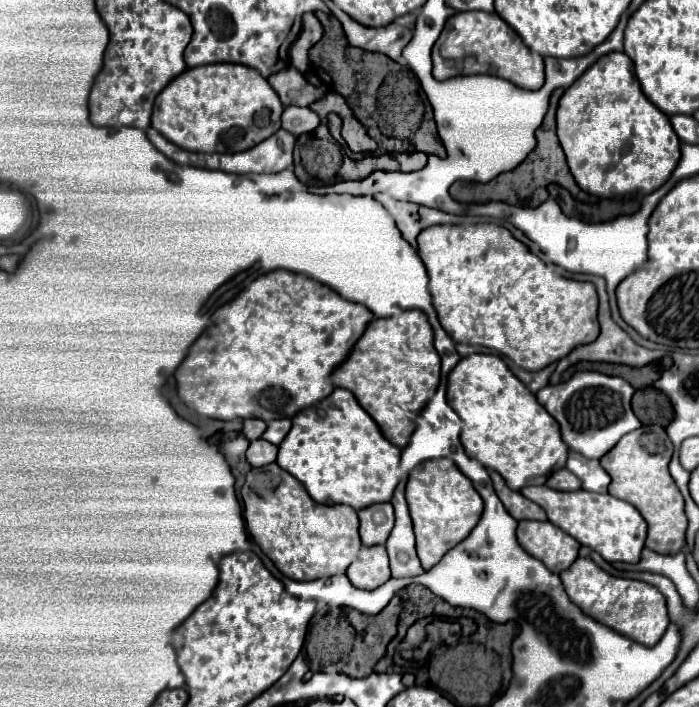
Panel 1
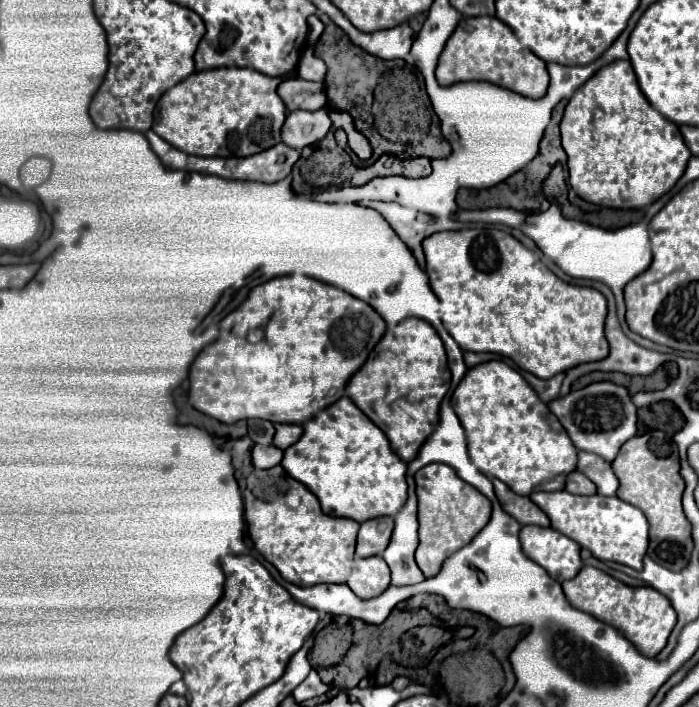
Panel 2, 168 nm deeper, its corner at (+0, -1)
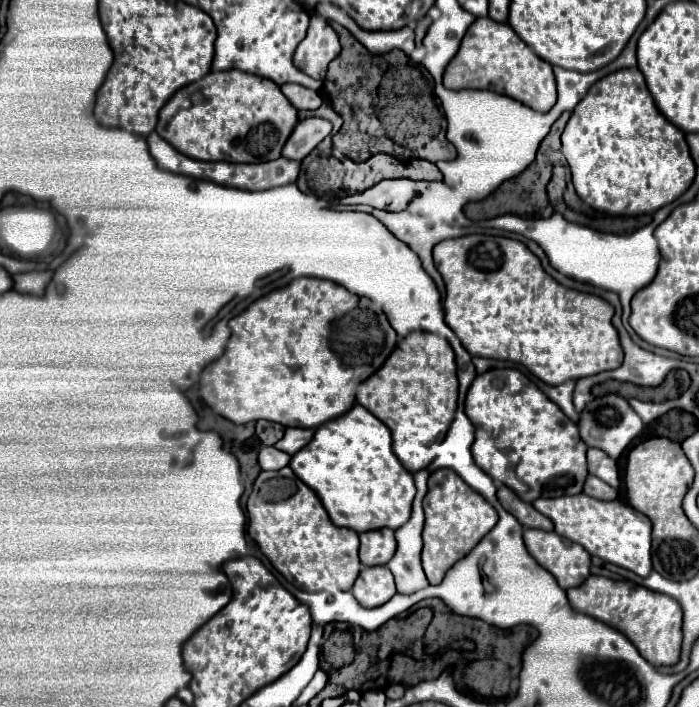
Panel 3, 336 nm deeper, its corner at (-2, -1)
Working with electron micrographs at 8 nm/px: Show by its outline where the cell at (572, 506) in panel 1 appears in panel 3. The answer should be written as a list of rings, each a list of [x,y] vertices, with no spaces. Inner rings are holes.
[[[584,493],[574,497],[556,497],[556,499],[536,499],[532,503],[542,515],[552,519],[554,531],[574,543],[580,543],[590,555],[596,555],[608,563],[634,571],[640,577],[650,575],[652,555],[650,555],[650,533],[652,523],[636,511],[634,507],[622,501],[600,501]]]

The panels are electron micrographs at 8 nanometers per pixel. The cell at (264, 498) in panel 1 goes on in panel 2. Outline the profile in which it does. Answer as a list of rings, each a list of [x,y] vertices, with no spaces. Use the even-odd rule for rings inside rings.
[[[280,465],[266,471],[256,469],[246,479],[244,519],[254,547],[286,581],[304,587],[316,583],[346,583],[350,577],[360,525],[348,517],[326,515],[316,495],[300,481],[288,477]]]

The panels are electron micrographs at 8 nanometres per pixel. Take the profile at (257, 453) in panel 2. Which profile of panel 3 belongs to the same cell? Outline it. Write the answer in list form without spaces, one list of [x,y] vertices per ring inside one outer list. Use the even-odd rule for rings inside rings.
[[[262,447],[258,455],[258,463],[264,471],[278,471],[290,463],[290,455],[278,451],[276,447]]]

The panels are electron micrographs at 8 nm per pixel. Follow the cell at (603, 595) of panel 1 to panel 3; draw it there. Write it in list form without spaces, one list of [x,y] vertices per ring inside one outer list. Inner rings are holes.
[[[590,575],[580,587],[568,589],[566,593],[574,611],[590,615],[624,633],[648,663],[656,667],[678,663],[682,649],[682,609],[676,599],[632,581],[612,581],[600,575]]]

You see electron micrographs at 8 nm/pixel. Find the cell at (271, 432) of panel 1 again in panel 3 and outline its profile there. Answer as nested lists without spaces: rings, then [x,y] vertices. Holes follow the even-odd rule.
[[[286,429],[284,437],[276,443],[276,447],[280,451],[286,451],[286,453],[294,455],[302,447],[306,447],[312,437],[314,437],[314,429]]]

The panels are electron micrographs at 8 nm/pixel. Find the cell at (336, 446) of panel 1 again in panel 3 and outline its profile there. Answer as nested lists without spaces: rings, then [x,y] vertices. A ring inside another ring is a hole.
[[[358,403],[348,413],[318,427],[314,439],[292,457],[290,467],[320,497],[336,527],[348,527],[356,533],[366,533],[382,527],[390,527],[392,531],[396,531],[410,519],[412,499],[416,495],[414,477],[402,467],[398,457],[394,455],[392,437],[386,425]]]

